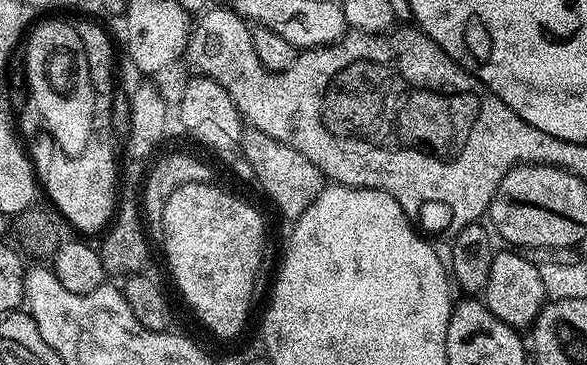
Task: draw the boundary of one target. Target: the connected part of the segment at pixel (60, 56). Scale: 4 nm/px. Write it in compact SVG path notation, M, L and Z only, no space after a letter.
M48 19L31 28L26 35L28 52L22 55L26 72L26 91L32 94L32 103L48 130L48 135L57 143L59 154L80 155L92 136L96 95L88 72L88 54L75 26L60 19Z

